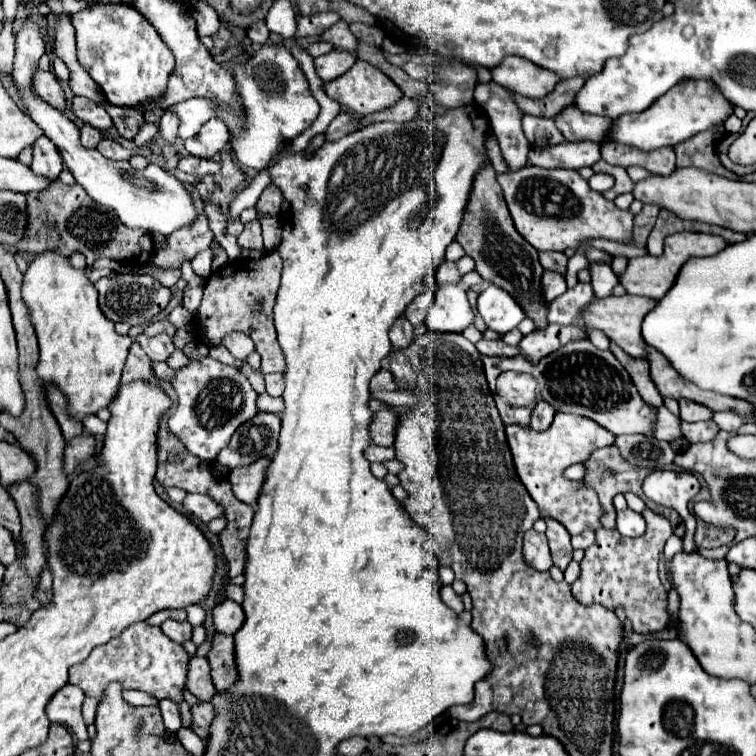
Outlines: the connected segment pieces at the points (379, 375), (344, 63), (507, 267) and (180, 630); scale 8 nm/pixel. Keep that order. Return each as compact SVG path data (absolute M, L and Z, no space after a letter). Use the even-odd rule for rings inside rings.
M379 369L375 373L375 377L371 379L371 385L369 389L375 393L375 391L395 391L397 389L397 383L393 379L393 375L387 371L387 369Z
M333 49L331 53L315 59L315 71L323 81L333 81L333 79L341 77L343 73L347 73L347 69L351 69L353 63L355 63L353 53Z
M489 163L475 177L475 187L471 189L471 199L463 215L461 229L457 233L457 241L461 243L465 253L475 259L475 271L483 279L505 289L519 303L519 307L535 323L537 329L547 327L549 303L543 297L543 285L541 285L543 267L537 259L535 247L531 247L515 231L507 205L503 203L503 193L499 191L499 183L495 181L495 171Z
M167 619L165 623L161 623L161 629L167 637L171 637L177 643L185 643L187 639L191 639L191 623L187 623L187 621Z

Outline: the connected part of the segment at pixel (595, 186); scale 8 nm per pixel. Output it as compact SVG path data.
M595 173L591 179L589 179L589 185L593 191L597 193L603 193L603 191L609 191L613 185L615 185L615 179L611 175L605 175L605 173Z

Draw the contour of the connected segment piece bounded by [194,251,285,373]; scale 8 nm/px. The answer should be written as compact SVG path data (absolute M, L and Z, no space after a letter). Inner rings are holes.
M277 251L265 253L261 259L239 259L227 263L217 273L212 273L205 283L205 291L201 306L198 309L198 317L195 317L201 342L211 347L221 345L221 337L229 331L245 331L253 343L255 351L261 355L261 371L263 373L283 373L285 371L285 355L281 345L277 343L277 331L273 325L273 305L275 295L281 281L281 267L283 259ZM261 299L263 309L259 313L253 313L253 303Z

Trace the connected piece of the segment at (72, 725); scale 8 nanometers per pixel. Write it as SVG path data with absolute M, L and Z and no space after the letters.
M67 685L67 687L63 687L63 691L57 691L55 699L51 699L51 703L47 705L47 717L53 723L67 725L67 729L79 741L89 739L87 737L87 725L85 725L83 715L81 715L83 699L85 699L85 694L83 691L79 691L79 687Z

